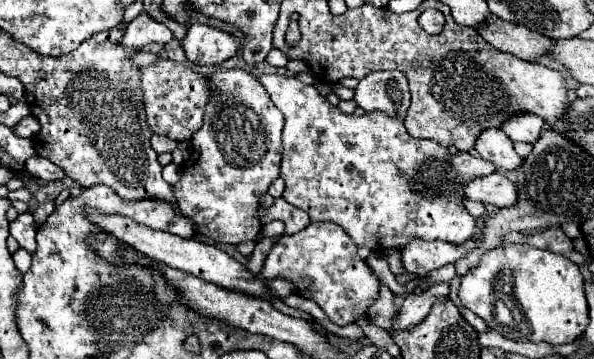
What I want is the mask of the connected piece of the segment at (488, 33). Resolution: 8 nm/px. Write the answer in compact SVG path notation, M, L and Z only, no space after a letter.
M490 16L490 20L476 26L476 30L496 50L514 54L528 62L544 56L546 50L554 44L550 38L546 38L534 30L530 30L522 24L510 24L506 20L500 20L498 16Z

